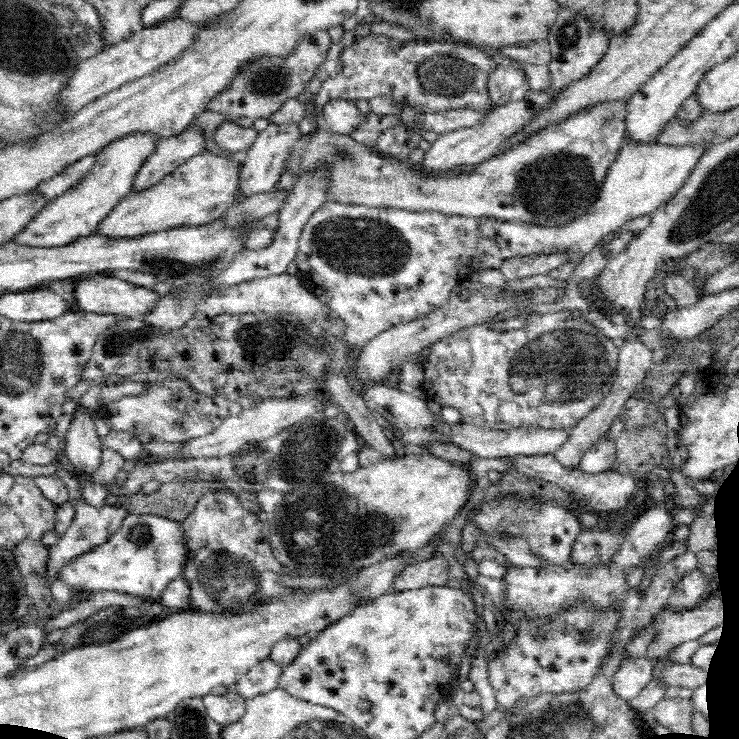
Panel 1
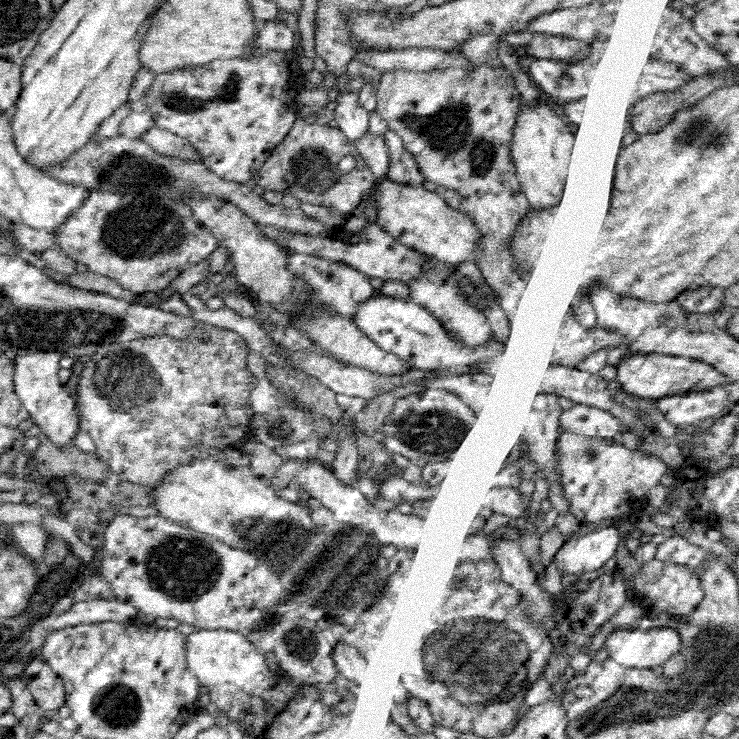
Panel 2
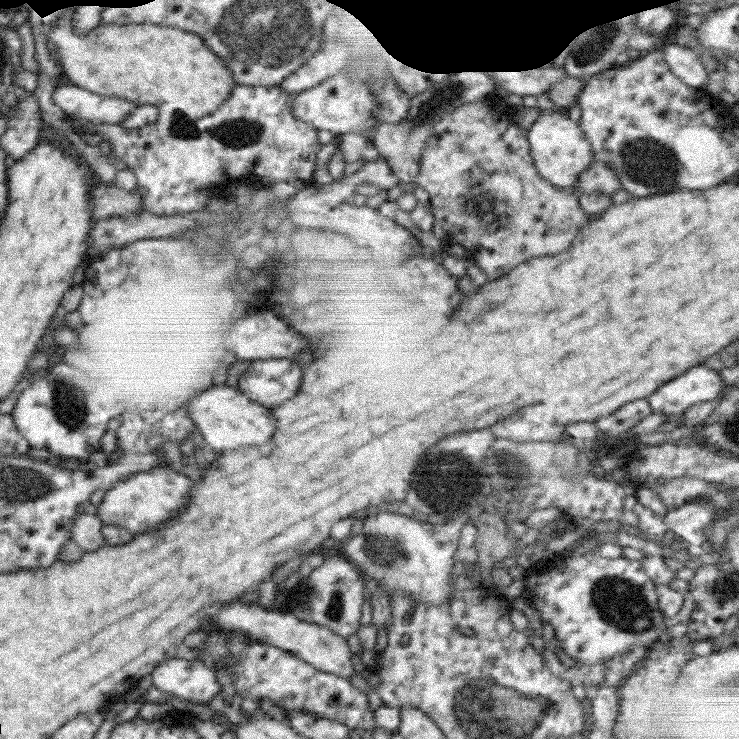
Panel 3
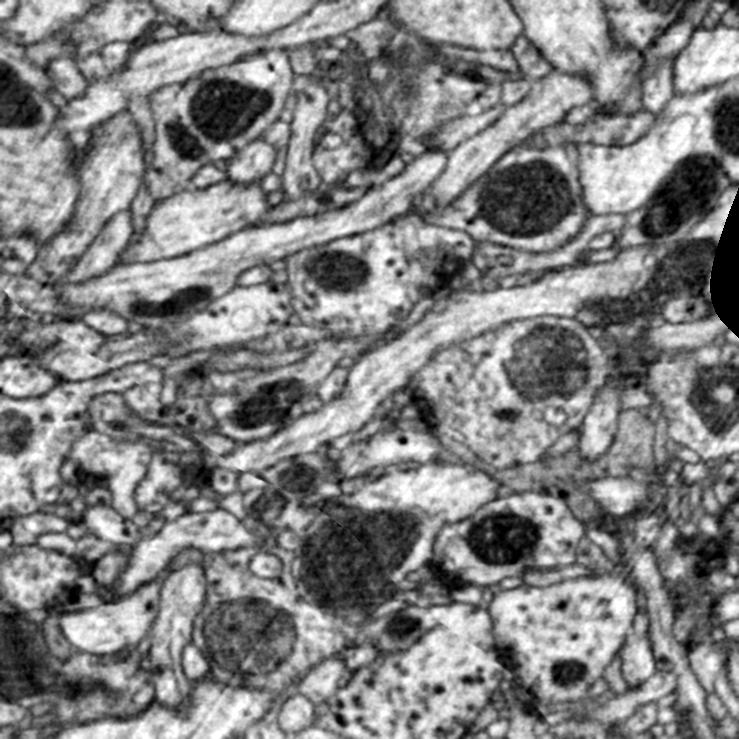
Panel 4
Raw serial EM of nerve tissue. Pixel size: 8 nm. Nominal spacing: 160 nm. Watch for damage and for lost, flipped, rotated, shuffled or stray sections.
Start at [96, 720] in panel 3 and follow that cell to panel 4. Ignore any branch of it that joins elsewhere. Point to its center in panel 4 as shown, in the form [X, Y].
[638, 663]

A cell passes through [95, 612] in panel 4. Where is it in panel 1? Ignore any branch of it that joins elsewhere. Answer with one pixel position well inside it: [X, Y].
[148, 551]

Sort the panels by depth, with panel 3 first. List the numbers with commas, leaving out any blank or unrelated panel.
3, 2, 4, 1

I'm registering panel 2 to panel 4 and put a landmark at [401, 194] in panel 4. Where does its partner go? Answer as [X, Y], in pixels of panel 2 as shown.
[273, 220]

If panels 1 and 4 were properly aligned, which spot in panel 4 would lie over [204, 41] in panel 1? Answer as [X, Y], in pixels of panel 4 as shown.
[161, 80]

